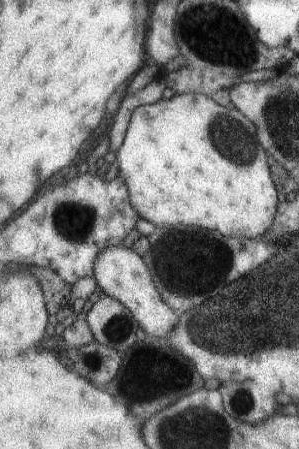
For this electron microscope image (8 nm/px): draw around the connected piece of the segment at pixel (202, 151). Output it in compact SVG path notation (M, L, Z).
M176 94L171 99L142 105L135 112L128 138L116 156L119 177L130 187L132 204L144 219L160 228L196 225L219 230L227 237L260 239L276 222L281 190L272 180L274 158L262 144L258 125L243 110L220 104L207 94Z

